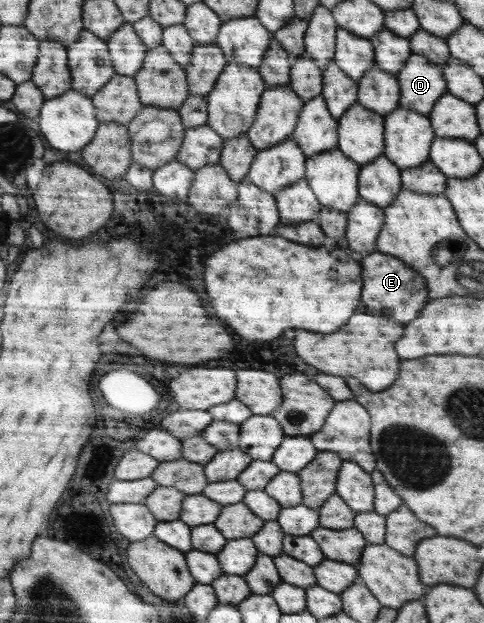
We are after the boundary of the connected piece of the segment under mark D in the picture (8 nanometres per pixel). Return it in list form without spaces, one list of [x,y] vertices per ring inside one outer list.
[[[412,54],[396,75],[400,84],[399,106],[429,116],[436,100],[447,92],[443,69],[420,54]]]

